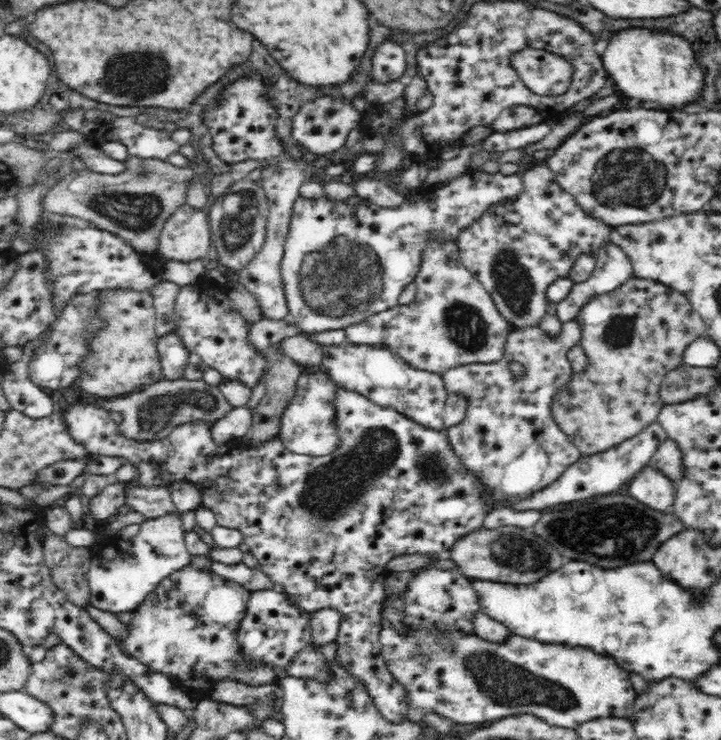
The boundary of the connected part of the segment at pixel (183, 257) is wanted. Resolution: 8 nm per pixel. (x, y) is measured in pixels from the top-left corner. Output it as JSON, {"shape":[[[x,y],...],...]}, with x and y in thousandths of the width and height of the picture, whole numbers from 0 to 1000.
{"shape":[[[261,276],[250,280],[233,295],[219,327],[212,343],[198,345],[219,362],[230,350],[252,354],[283,350],[293,328],[287,282],[273,282]]]}

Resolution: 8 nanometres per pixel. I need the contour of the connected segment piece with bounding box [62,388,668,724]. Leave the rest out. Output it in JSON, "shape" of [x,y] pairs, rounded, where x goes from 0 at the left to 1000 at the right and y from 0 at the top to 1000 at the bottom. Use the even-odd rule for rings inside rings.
{"shape":[[[469,524],[466,527],[466,538],[463,538],[463,554],[466,561],[466,584],[472,589],[472,603],[459,612],[451,615],[419,615],[397,607],[394,599],[388,596],[388,591],[372,592],[372,596],[366,596],[361,605],[344,605],[344,603],[336,603],[336,597],[325,595],[325,597],[313,597],[313,600],[305,600],[305,603],[297,603],[297,593],[293,588],[293,577],[290,572],[280,570],[277,568],[261,570],[258,573],[250,573],[244,578],[240,578],[236,586],[225,595],[205,595],[193,596],[172,591],[164,580],[164,573],[153,564],[153,555],[130,545],[104,545],[97,547],[93,555],[86,559],[90,568],[90,574],[94,577],[97,589],[108,599],[118,603],[122,615],[141,615],[141,616],[160,616],[161,619],[171,619],[175,624],[184,627],[189,631],[190,645],[180,647],[176,653],[166,653],[161,649],[155,650],[139,668],[129,670],[123,674],[125,695],[133,703],[154,703],[164,692],[166,684],[172,684],[175,678],[175,659],[184,657],[186,654],[196,654],[197,657],[227,657],[233,653],[255,646],[255,649],[265,651],[272,659],[277,659],[279,684],[294,689],[300,708],[320,714],[330,715],[337,723],[337,734],[344,736],[345,746],[350,751],[358,755],[358,765],[361,772],[380,788],[384,793],[395,800],[405,814],[405,818],[416,822],[419,826],[424,826],[430,830],[436,830],[448,823],[460,822],[472,831],[474,831],[473,849],[466,861],[465,869],[467,870],[465,893],[470,895],[483,909],[494,920],[499,920],[508,935],[513,939],[516,949],[521,953],[526,964],[541,978],[558,978],[558,976],[567,970],[567,947],[563,932],[545,916],[545,912],[538,907],[538,901],[534,899],[533,885],[528,882],[528,868],[526,866],[526,854],[528,853],[527,839],[530,838],[528,828],[531,827],[531,814],[535,808],[535,800],[530,795],[533,781],[535,781],[538,759],[542,759],[545,754],[563,751],[569,749],[594,749],[595,751],[614,751],[631,734],[650,720],[657,720],[657,716],[663,716],[670,711],[670,703],[677,691],[681,691],[685,685],[710,685],[716,689],[752,689],[757,684],[768,684],[768,681],[785,681],[785,678],[796,678],[796,676],[807,676],[807,673],[816,673],[816,670],[827,670],[827,668],[846,668],[846,665],[854,665],[857,659],[867,659],[868,654],[875,650],[883,638],[888,638],[896,627],[907,618],[910,608],[914,607],[915,597],[926,593],[921,577],[910,568],[895,576],[886,585],[882,585],[877,592],[865,593],[865,597],[857,599],[854,603],[843,604],[843,608],[832,609],[822,615],[806,616],[796,627],[788,630],[785,635],[774,645],[766,654],[760,654],[755,662],[749,662],[732,670],[730,676],[724,673],[721,678],[687,678],[681,676],[670,662],[670,654],[664,654],[664,649],[645,635],[641,626],[635,622],[627,601],[620,595],[617,582],[605,582],[595,578],[583,578],[580,573],[574,573],[569,565],[563,565],[560,559],[555,559],[549,553],[541,550],[535,551],[524,549],[524,545],[516,543],[513,539],[505,536],[503,532],[497,528],[488,528],[485,526]]]}

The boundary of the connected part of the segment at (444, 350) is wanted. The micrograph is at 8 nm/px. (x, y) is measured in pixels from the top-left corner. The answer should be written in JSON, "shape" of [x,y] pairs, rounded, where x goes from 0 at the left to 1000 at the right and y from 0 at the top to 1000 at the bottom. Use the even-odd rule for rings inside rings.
{"shape":[[[603,316],[588,327],[584,355],[576,373],[577,397],[571,408],[541,415],[538,419],[513,426],[498,436],[479,443],[483,462],[544,473],[564,491],[571,489],[580,500],[602,501],[613,505],[627,495],[644,491],[685,491],[698,484],[703,468],[703,454],[710,441],[693,424],[680,396],[649,365],[638,349],[635,331],[630,326],[610,326]]]}

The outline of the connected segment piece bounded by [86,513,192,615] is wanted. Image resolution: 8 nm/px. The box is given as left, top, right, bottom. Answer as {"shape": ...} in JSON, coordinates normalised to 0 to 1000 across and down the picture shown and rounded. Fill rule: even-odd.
{"shape":[[[250,693],[202,701],[193,709],[191,722],[186,727],[164,730],[164,735],[158,730],[155,743],[141,735],[141,743],[130,741],[130,746],[126,746],[126,765],[119,780],[126,800],[123,814],[128,820],[144,828],[161,831],[186,826],[204,811],[211,797],[222,792],[227,781],[234,781],[239,773],[266,762],[266,749],[258,739]]]}

